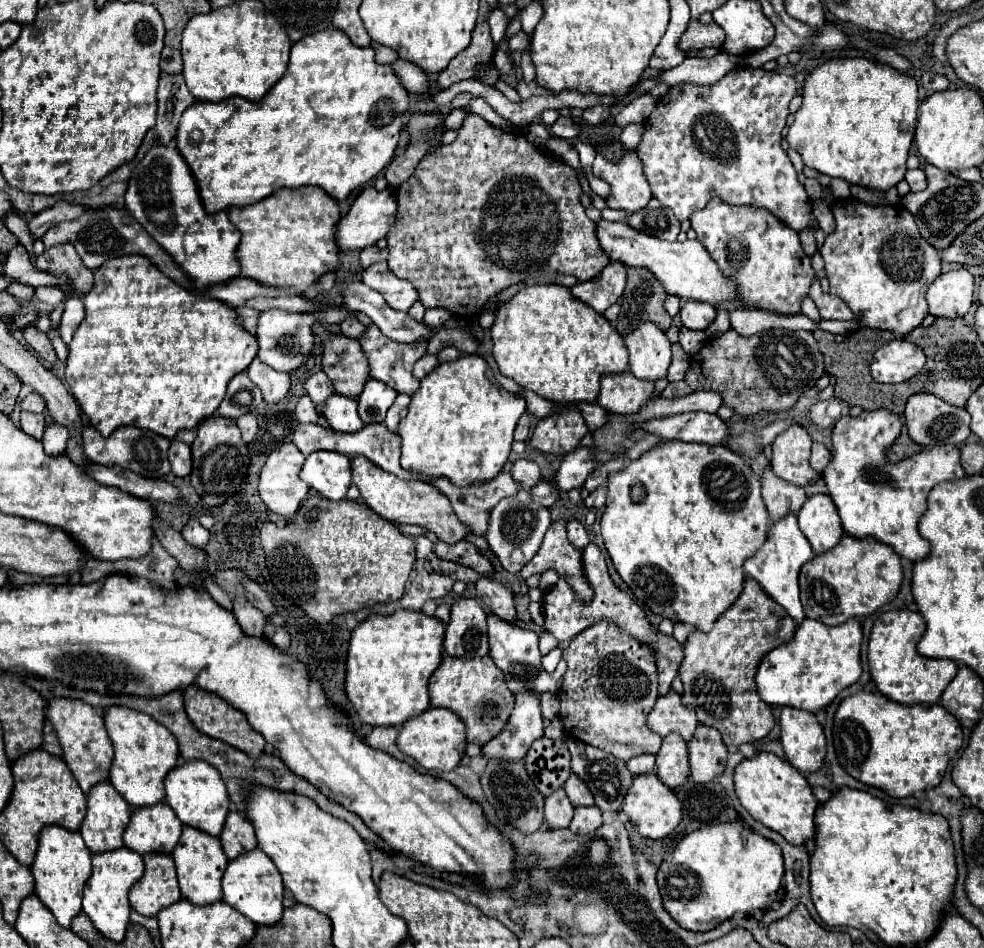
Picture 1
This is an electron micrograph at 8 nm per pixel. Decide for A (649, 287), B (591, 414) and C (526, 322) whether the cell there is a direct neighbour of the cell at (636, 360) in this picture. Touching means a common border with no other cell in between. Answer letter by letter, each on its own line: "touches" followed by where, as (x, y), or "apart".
A: touches (643, 321)
B: apart
C: touches (627, 350)

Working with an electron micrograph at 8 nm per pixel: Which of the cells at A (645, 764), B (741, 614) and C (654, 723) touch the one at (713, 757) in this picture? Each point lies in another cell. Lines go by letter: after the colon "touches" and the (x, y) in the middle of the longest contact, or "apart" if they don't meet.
A: apart
B: touches (719, 733)
C: touches (693, 733)

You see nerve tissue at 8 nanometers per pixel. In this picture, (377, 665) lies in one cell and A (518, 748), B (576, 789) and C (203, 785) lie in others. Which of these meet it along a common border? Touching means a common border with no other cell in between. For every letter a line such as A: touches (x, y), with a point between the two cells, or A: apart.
A: apart
B: apart
C: apart

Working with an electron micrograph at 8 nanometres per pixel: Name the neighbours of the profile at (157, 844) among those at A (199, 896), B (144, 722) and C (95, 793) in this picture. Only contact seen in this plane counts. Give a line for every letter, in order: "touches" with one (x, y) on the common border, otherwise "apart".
A: touches (178, 839)
B: touches (148, 804)
C: touches (125, 827)

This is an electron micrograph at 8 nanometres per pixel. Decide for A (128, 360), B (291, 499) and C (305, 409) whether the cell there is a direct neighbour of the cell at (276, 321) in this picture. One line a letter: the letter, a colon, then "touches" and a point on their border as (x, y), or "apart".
A: touches (258, 344)
B: apart
C: apart

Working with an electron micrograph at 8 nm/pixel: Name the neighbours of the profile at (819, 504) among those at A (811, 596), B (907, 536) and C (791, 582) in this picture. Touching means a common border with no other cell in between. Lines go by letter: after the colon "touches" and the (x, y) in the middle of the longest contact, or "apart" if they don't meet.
A: touches (831, 547)
B: touches (837, 511)
C: touches (804, 534)

